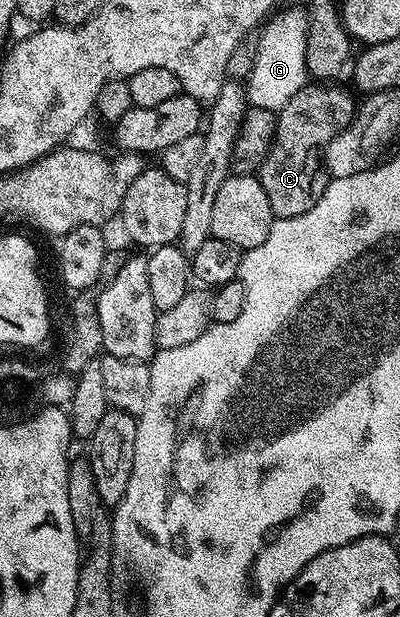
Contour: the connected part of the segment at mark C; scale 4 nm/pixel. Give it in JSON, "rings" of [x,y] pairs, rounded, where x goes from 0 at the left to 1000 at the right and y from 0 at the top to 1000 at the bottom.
{"rings":[[[765,136],[693,180],[688,225],[643,284],[690,353],[768,347],[818,308],[823,288],[803,267],[803,240],[875,201],[893,177],[890,154],[838,138],[848,136]]]}

